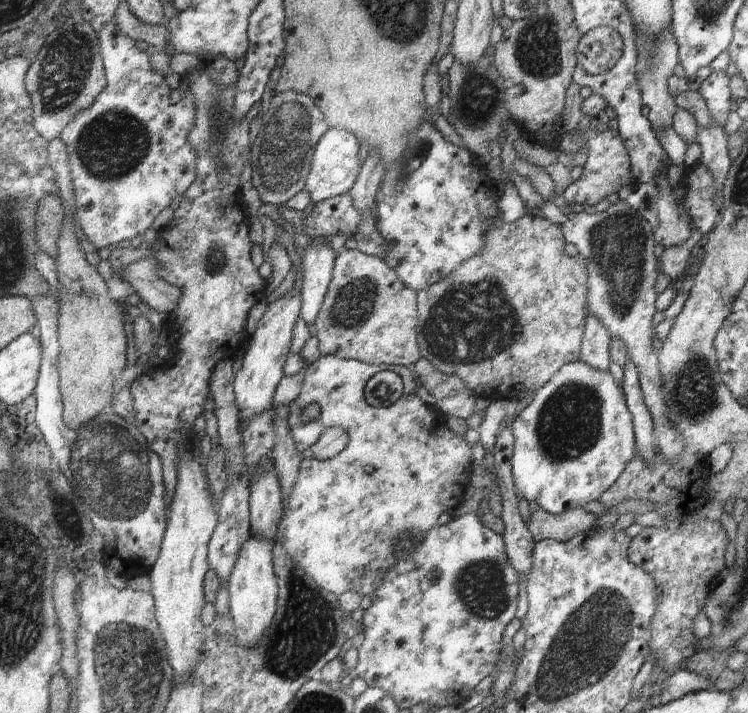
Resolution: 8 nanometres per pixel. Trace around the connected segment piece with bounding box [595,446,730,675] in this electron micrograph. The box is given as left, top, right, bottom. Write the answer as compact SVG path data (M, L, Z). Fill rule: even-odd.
M634 446L633 457L623 468L616 483L595 502L609 508L622 500L645 500L653 504L652 511L664 519L663 525L643 527L637 536L630 538L626 560L632 566L640 567L653 582L656 608L648 625L648 650L654 664L662 663L662 670L671 675L684 670L682 661L692 655L693 651L701 649L699 640L692 632L692 621L702 610L711 590L720 585L723 576L729 572L724 554L730 541L718 520L693 518L695 510L707 508L711 504L711 497L704 494L704 485L711 476L707 456L697 460L694 452L685 449L670 463L661 455L657 446L653 453L650 461L645 462Z

